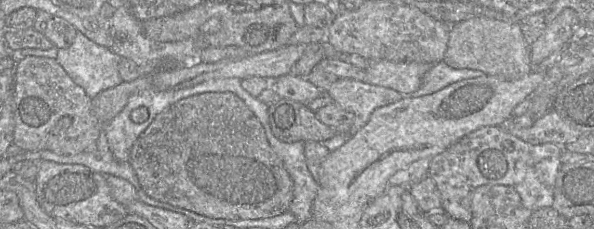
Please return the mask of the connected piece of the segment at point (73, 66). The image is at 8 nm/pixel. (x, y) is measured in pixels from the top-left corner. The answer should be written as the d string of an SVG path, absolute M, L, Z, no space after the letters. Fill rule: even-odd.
M77 31L74 42L68 48L59 49L55 60L63 67L69 77L93 99L102 91L123 82L118 72L121 59L121 56L104 46L98 45L82 32Z

